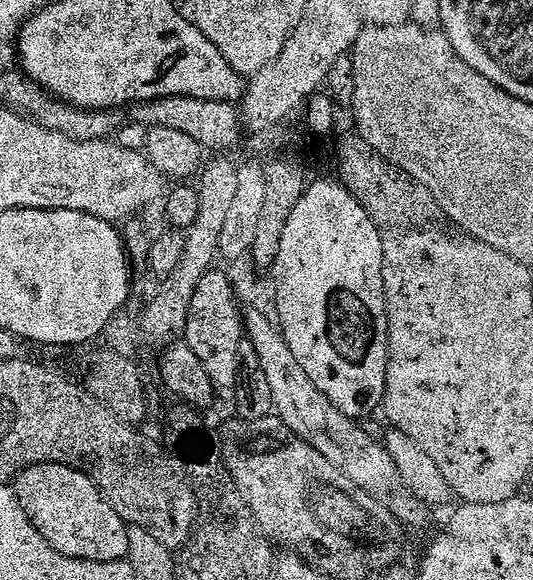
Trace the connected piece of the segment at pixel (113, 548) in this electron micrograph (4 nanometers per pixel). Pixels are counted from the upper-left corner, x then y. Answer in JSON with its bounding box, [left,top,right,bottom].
[16,464,130,564]

